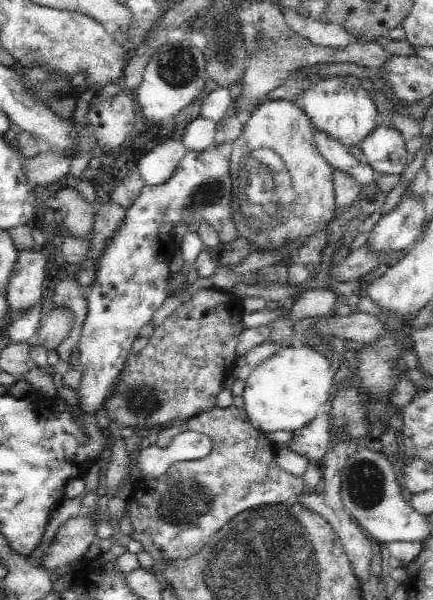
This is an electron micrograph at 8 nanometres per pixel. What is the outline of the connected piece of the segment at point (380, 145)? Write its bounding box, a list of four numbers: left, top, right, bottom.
[361,124,408,175]

